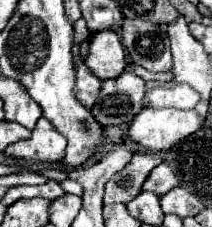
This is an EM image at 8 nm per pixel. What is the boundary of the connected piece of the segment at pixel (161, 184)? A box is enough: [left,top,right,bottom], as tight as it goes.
[143,164,179,196]

